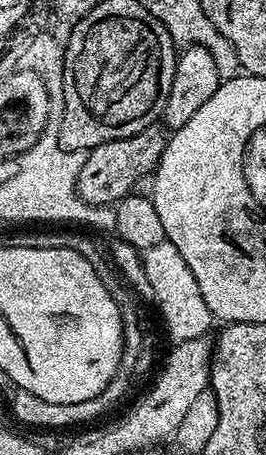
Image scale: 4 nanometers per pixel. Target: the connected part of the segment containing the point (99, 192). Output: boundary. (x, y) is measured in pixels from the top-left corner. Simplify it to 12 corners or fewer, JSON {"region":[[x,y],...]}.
{"region":[[152,124],[83,160],[75,185],[111,208],[158,166],[169,137]]}

